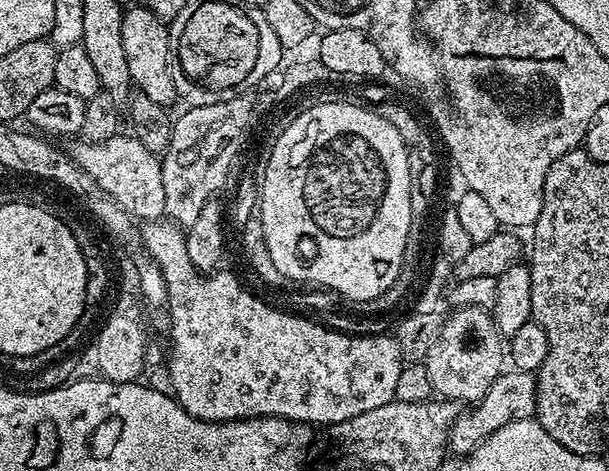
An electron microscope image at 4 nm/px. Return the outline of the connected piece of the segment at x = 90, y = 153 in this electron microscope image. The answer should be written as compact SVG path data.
M117 134L96 143L79 143L70 148L70 155L76 165L86 170L86 174L90 174L90 178L94 178L98 186L102 186L102 190L114 198L114 202L121 204L129 216L140 222L158 220L164 216L166 190L162 187L159 155L151 153L132 134Z

